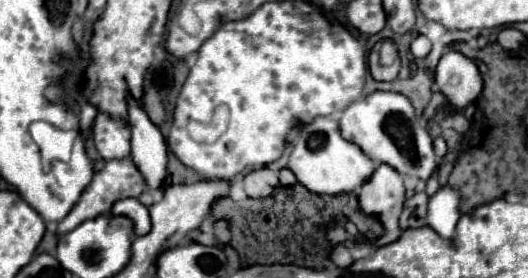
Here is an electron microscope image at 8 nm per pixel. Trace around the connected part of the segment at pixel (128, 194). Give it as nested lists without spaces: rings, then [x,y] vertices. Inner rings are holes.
[[[125,156],[125,158],[121,158],[121,160],[109,160],[109,162],[103,166],[103,170],[95,174],[93,182],[87,186],[87,190],[83,192],[83,196],[81,196],[81,200],[75,204],[75,208],[65,216],[65,220],[59,222],[57,232],[59,232],[59,234],[65,234],[65,232],[73,230],[75,226],[79,226],[83,220],[95,218],[95,216],[99,216],[99,214],[107,214],[117,200],[137,198],[145,188],[147,188],[145,178],[141,176],[141,172],[139,172],[139,168],[135,166],[135,162],[133,162],[131,156]]]

